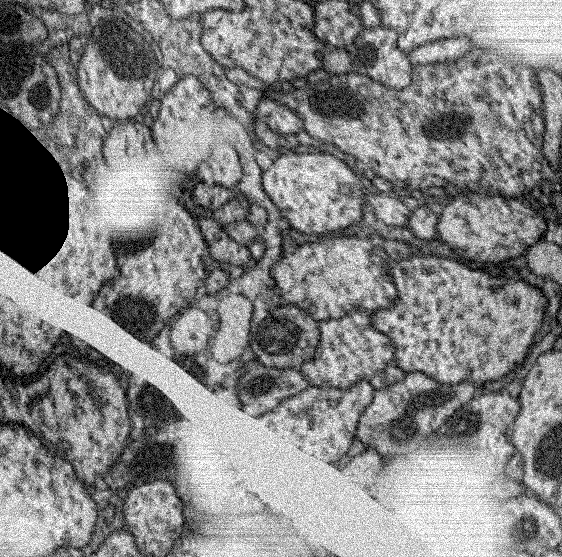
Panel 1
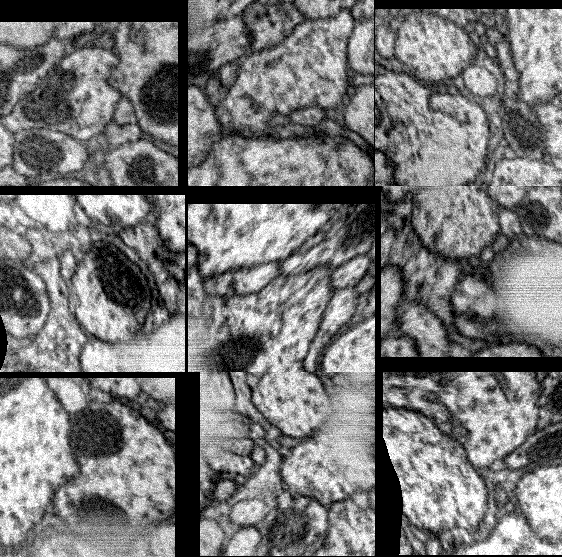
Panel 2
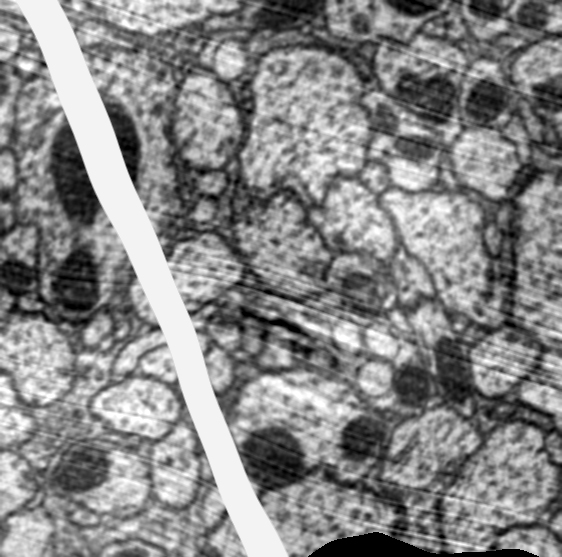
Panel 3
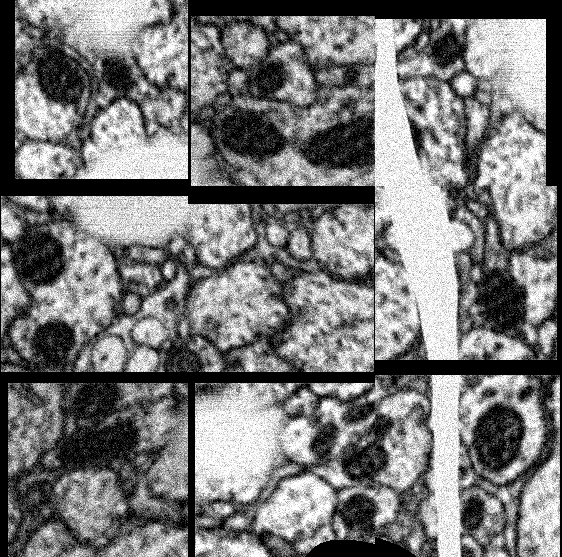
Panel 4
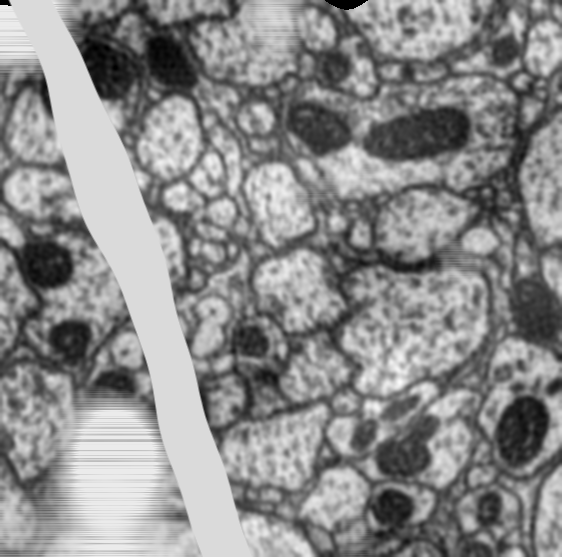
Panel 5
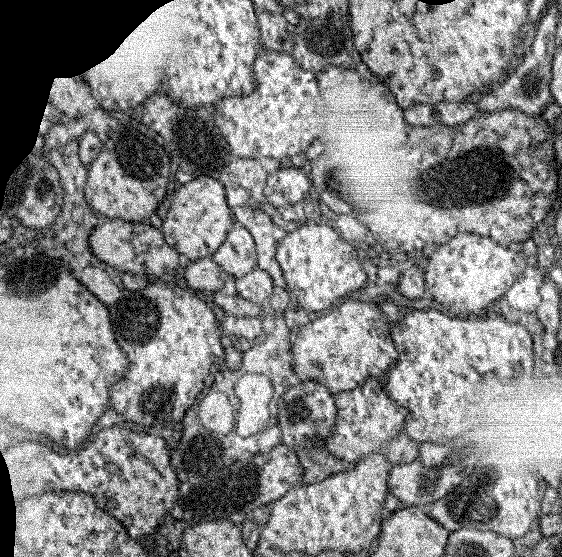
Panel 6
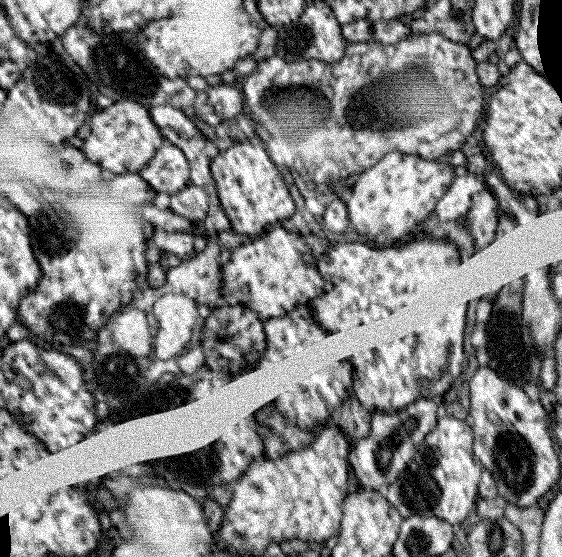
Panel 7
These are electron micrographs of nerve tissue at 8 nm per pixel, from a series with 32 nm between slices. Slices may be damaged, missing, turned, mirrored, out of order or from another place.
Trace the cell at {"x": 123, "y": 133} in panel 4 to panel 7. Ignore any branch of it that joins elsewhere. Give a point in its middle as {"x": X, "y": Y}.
{"x": 124, "y": 139}

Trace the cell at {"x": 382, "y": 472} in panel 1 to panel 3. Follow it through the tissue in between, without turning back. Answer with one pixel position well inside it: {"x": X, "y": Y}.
{"x": 482, "y": 158}

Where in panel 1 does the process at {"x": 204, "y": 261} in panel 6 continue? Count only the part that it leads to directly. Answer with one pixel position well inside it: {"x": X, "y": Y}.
{"x": 210, "y": 197}

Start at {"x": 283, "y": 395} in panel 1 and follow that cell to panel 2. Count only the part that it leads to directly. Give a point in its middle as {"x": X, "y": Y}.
{"x": 269, "y": 25}

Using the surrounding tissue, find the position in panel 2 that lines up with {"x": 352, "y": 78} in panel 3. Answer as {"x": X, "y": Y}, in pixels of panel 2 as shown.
{"x": 77, "y": 27}

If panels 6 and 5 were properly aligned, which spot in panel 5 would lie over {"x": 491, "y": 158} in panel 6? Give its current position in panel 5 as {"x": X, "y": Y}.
{"x": 456, "y": 115}

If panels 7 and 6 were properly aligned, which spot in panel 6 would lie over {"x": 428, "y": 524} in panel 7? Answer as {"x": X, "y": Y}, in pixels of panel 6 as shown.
{"x": 482, "y": 537}

